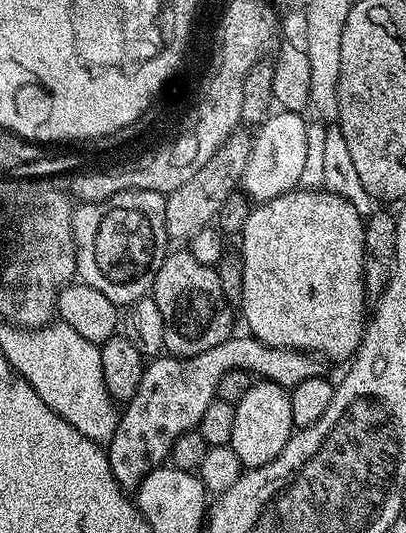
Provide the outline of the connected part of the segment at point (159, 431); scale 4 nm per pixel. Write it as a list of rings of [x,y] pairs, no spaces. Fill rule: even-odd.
[[[231,336],[216,344],[216,348],[208,348],[208,352],[196,356],[158,356],[145,363],[140,388],[136,388],[129,402],[121,407],[116,432],[105,447],[112,476],[116,476],[122,490],[136,492],[148,472],[169,459],[174,441],[198,427],[204,408],[212,404],[218,384],[228,372],[244,370],[251,376],[287,388],[300,384],[300,380],[323,377],[321,357],[302,350],[269,346],[253,336],[245,337]]]

